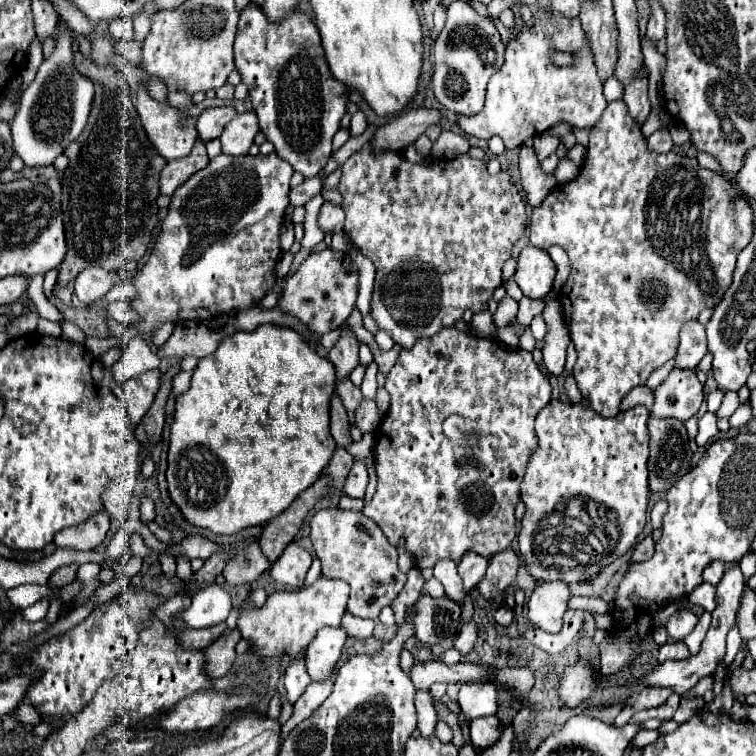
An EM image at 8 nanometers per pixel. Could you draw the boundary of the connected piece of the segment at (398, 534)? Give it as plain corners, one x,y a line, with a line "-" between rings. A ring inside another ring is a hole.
452,326
452,328
444,328
444,332
438,332
436,336
432,336
432,340
418,340
412,348
402,348
394,368
386,376
386,384
384,386
386,386
392,402
390,402
388,414
384,416
380,426
376,428
374,462
376,462
378,486
376,486
374,496
364,504
364,510
362,510
364,516
368,516
368,518
376,520
376,524
380,524
380,528
384,530
384,534
386,534
386,538
388,538
388,542
392,546
398,546
400,540
402,540
406,552
410,552
414,556
414,560
418,562
420,570
434,568
434,564
438,560
444,560
444,558
460,562
460,558
468,550
478,552
478,554
482,554
486,558
492,558
494,554
502,552
504,548
510,548
514,538
516,538
514,508
516,508
516,502
520,498
520,482
522,482
524,472
526,472
528,456
536,450
534,420
536,420
538,412
550,402
550,382
540,372
538,364
532,358
532,352
526,352
526,350
504,350
502,344
496,342
494,338
482,338
476,332
462,332
462,330
-
452,414
460,414
465,420
465,442
463,444
454,444
442,432
442,422
448,416
452,416

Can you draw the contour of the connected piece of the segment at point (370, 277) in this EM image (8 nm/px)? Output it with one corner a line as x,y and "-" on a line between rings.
352,248
348,253
351,260
357,265
359,271
359,292
356,307
362,316
370,312
370,300
375,280
375,267
359,250

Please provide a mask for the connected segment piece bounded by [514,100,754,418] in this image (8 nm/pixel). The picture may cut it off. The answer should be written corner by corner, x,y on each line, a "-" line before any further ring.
614,100
608,102
608,108
604,110
604,116
600,116
600,120
592,126
590,130
590,140
586,146
586,158
584,164
578,172
576,178
572,178
566,184
558,184
542,202
540,208
534,208
532,216
530,216
530,244
528,248
522,250
520,258
518,258
518,268
516,268
516,284
520,286
520,290
524,292
524,296
528,298
544,298
550,290
552,290
552,282
556,276
556,266
552,262
552,258
548,256
546,250
542,248
550,248
554,244
562,246
570,258
572,270
570,276
566,280
566,284
560,290
560,306
564,312
564,320
570,332
570,338
576,346
578,352
578,362
574,366
574,378
578,382
578,388
582,392
584,398
590,400
590,406
594,408
594,412
598,412
604,418
612,418
618,414
618,406
620,400
636,386
644,384
646,378
660,368
662,364
666,364
670,358
674,358
676,354
676,344
678,344
678,326
682,326
686,320
694,320
704,308
708,306
716,306
722,300
724,290
730,286
732,282
732,272
736,266
736,258
740,254
740,250
750,242
752,238
752,224
754,224
754,216
752,216
752,208
746,200
742,198
732,198
732,194
742,194
736,186
732,186
728,180
724,180
720,174
710,172
706,168
700,168
696,158
688,158
684,154
676,154
676,152
668,152
668,154
658,154
658,152
650,152
646,146
646,138
640,130
640,124
636,124
628,112
628,108
624,108
622,100

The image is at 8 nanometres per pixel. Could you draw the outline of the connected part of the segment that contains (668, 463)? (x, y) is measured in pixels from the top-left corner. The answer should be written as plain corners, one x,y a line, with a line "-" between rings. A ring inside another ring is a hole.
648,420
650,430
650,458
648,458
648,486
650,492
668,492
688,470
690,470
690,458
692,450
688,446
688,434
680,420

